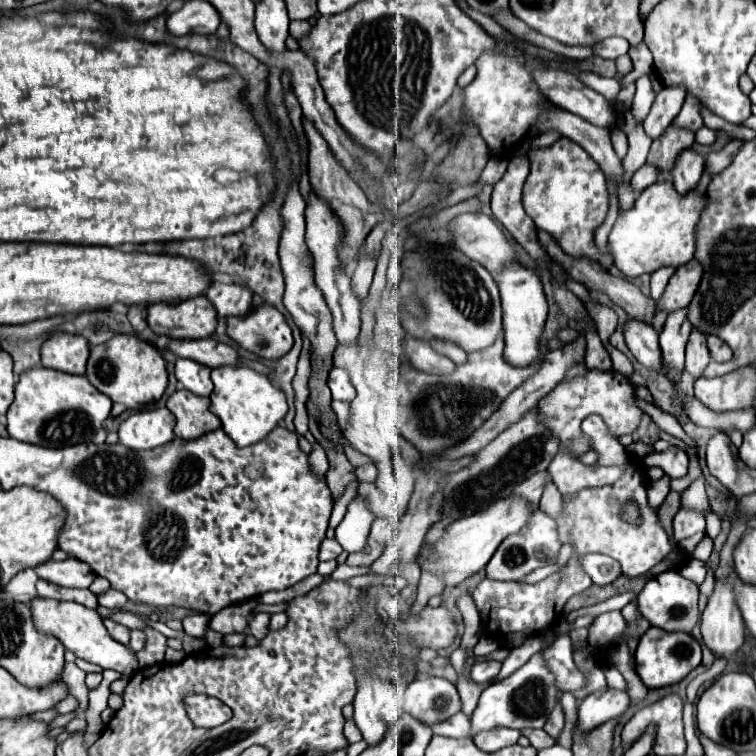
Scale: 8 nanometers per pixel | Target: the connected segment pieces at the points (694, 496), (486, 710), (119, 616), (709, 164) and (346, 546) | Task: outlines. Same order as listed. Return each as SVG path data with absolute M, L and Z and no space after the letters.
M700 475L686 491L682 491L682 507L694 507L694 509L698 509L702 515L706 515L708 497L706 497L704 475Z
M540 653L532 655L530 661L520 667L518 671L514 671L510 677L492 683L490 687L486 687L480 695L478 707L474 709L474 713L470 715L470 737L474 739L480 731L490 731L496 727L512 727L512 729L542 729L548 713L554 709L558 701L558 689L554 687L552 681L552 673L548 673L548 669L544 669L544 661L540 661Z
M114 611L110 615L110 619L124 625L124 627L128 627L128 629L144 629L146 627L146 623L138 615L134 615L130 611Z
M733 139L728 145L724 145L720 151L710 153L707 156L705 167L706 171L710 173L710 177L718 175L720 171L724 171L732 163L732 157L738 153L740 145L742 145L742 141Z
M354 497L348 503L348 511L344 521L336 529L336 541L342 545L344 551L348 553L358 553L366 547L368 533L374 521L374 513L370 511L368 503L362 497Z

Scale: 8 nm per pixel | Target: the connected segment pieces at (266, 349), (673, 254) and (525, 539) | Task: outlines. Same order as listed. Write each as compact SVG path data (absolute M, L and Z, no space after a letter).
M270 303L254 307L246 317L226 317L226 335L242 349L270 361L284 357L292 345L292 329L284 315Z
M658 181L644 189L634 205L622 211L610 231L608 247L614 265L626 277L638 277L644 273L654 273L664 265L680 267L694 257L694 229L704 209L706 199L700 199L696 191L688 197L680 197L670 181Z
M534 509L532 517L528 519L528 523L522 527L522 531L518 535L510 535L506 537L500 547L496 549L494 557L490 559L488 567L486 567L486 575L490 579L498 579L498 581L518 581L524 575L528 575L530 571L544 567L548 563L556 561L560 549L560 541L558 541L558 531L556 531L556 521L552 517L548 517L544 511Z

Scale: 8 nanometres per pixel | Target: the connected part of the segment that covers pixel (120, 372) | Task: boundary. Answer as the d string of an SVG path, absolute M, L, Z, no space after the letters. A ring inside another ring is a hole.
M114 335L110 341L90 349L86 377L90 383L114 403L122 403L128 409L142 409L142 405L156 403L168 387L168 369L160 351L138 339L136 335Z

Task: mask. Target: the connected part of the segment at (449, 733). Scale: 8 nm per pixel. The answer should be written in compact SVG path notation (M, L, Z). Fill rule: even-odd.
M456 713L450 719L432 725L432 731L442 737L468 737L468 717L464 713Z

